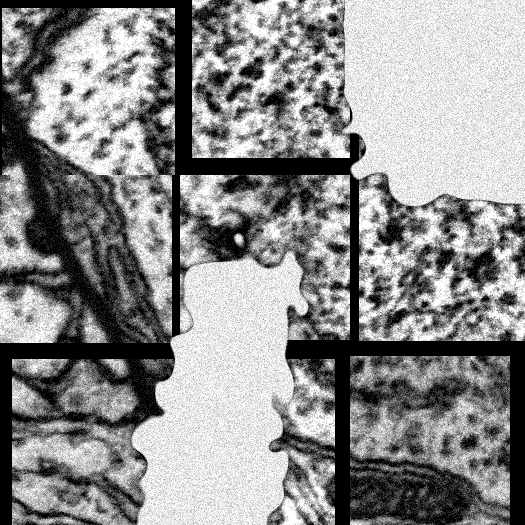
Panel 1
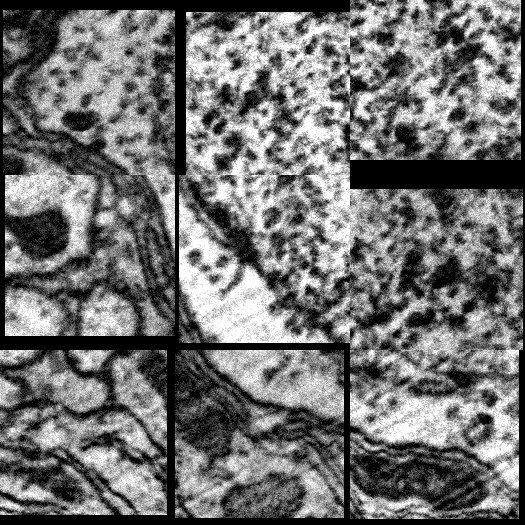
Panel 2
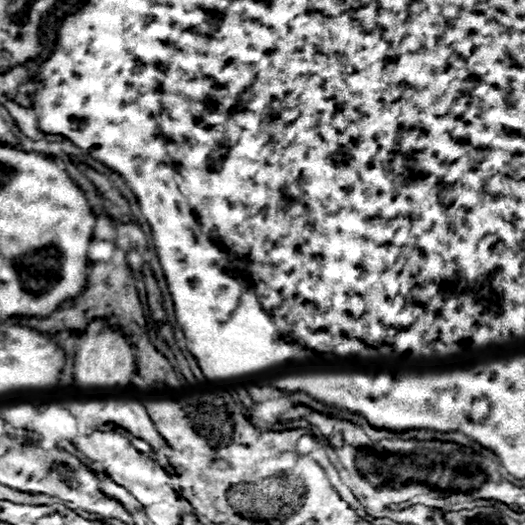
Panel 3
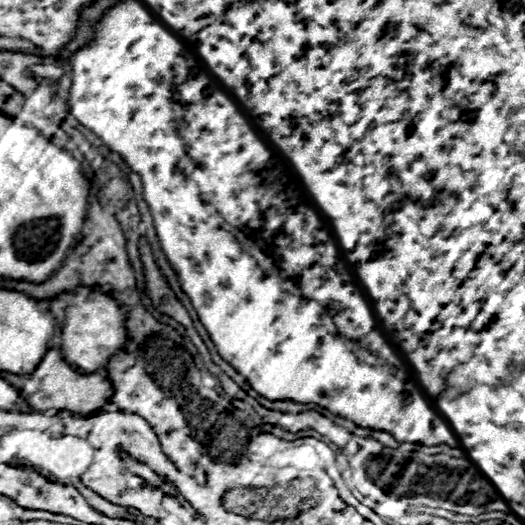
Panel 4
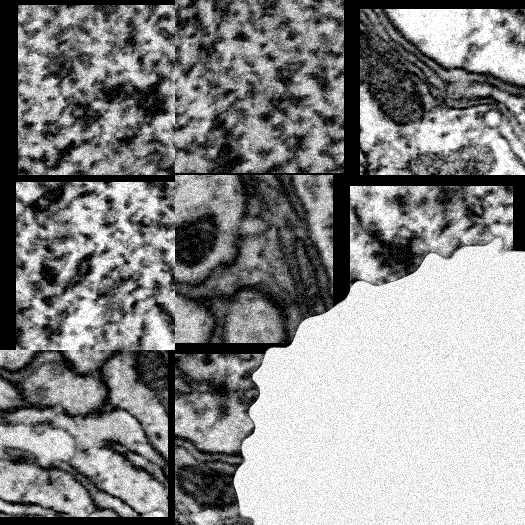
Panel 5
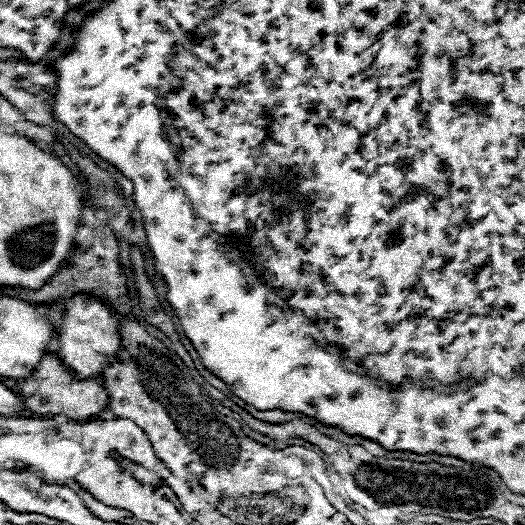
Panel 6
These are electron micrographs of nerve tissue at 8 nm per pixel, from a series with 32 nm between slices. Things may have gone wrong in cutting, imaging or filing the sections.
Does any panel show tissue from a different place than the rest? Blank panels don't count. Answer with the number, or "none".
none

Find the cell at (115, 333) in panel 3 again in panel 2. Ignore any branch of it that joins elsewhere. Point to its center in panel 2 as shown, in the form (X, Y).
(109, 324)

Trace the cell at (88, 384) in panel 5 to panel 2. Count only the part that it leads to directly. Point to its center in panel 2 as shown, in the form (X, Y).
(53, 378)

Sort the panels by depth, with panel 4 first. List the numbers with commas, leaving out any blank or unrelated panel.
4, 6, 1, 5, 3, 2

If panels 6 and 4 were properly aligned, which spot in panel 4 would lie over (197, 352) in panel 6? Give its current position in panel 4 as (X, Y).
(213, 339)

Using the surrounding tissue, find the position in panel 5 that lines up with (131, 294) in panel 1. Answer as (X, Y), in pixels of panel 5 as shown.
(313, 285)

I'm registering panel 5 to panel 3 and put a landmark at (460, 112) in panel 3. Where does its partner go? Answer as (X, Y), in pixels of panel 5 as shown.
(276, 99)

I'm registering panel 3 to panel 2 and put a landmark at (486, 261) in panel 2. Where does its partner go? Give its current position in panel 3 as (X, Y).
(491, 268)

